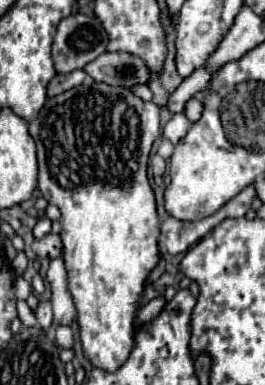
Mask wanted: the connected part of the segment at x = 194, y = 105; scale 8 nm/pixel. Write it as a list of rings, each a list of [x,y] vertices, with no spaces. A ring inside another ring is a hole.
[[[196,95],[194,99],[190,99],[190,101],[188,101],[188,105],[186,105],[186,117],[188,117],[188,121],[190,121],[190,123],[200,121],[202,111],[204,111],[204,99],[202,99],[202,97],[198,97],[198,95]]]

